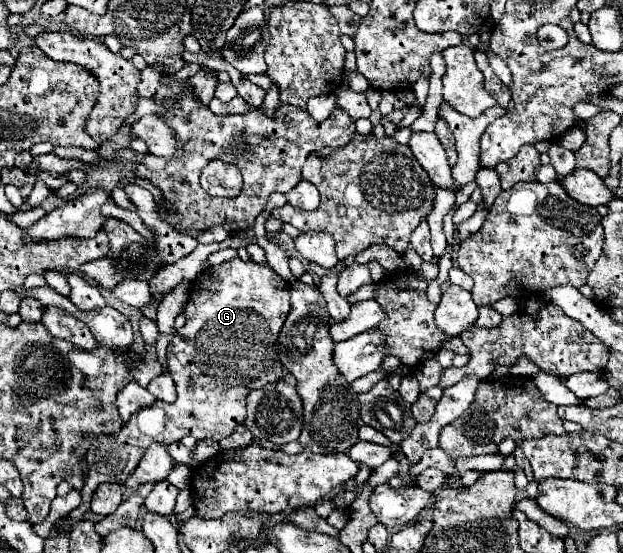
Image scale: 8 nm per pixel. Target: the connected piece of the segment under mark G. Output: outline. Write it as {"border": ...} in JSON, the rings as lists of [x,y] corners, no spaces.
{"border":[[[233,258],[205,268],[189,290],[189,300],[183,308],[187,322],[175,332],[167,348],[167,372],[175,380],[177,400],[173,404],[157,400],[153,406],[133,414],[117,434],[93,440],[85,454],[89,478],[81,488],[83,500],[71,512],[71,518],[83,518],[99,484],[123,484],[153,442],[173,444],[183,436],[219,442],[231,436],[245,422],[247,394],[283,376],[283,366],[277,358],[277,338],[289,308],[289,284],[267,264]]]}

